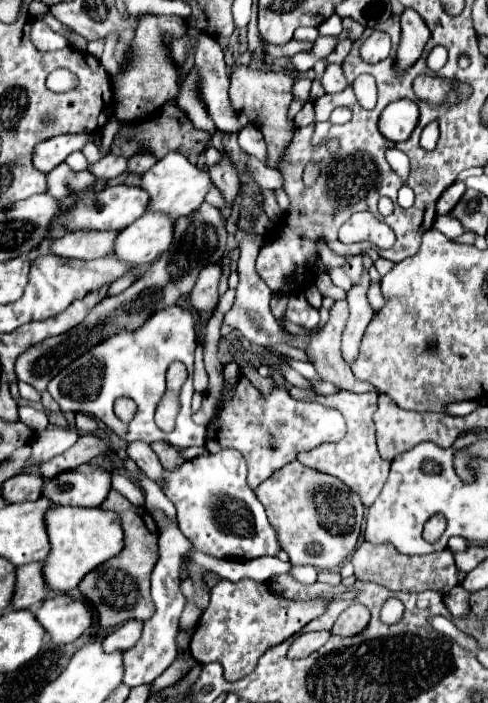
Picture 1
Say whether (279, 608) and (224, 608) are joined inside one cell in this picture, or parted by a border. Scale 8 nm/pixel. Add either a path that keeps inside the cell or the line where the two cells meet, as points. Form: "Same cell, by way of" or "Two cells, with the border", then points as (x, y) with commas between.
Same cell, by way of (246, 608)

